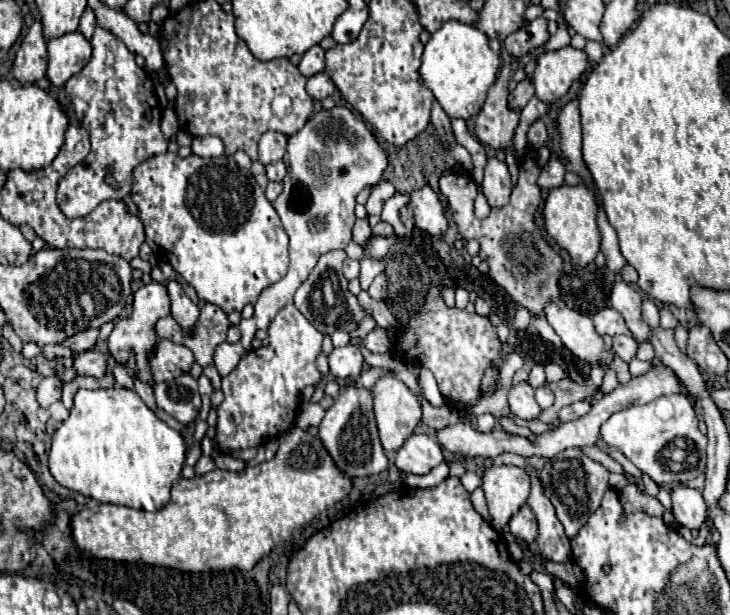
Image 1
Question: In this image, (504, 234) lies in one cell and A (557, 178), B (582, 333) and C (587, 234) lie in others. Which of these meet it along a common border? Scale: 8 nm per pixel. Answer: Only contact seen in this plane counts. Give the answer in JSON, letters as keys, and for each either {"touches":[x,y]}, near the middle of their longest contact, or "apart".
{"A":{"touches":[537,178]},"B":{"touches":[545,301]},"C":{"touches":[547,237]}}

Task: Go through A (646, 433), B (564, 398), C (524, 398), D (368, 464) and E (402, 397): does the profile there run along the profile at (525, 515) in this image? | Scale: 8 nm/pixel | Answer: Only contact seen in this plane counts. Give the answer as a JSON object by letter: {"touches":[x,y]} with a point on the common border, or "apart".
{"A":"apart","B":"apart","C":"apart","D":"apart","E":"apart"}

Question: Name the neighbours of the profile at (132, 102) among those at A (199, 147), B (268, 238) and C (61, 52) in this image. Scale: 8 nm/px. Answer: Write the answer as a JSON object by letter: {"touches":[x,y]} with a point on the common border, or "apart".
{"A":"apart","B":{"touches":[138,166]},"C":{"touches":[82,68]}}

